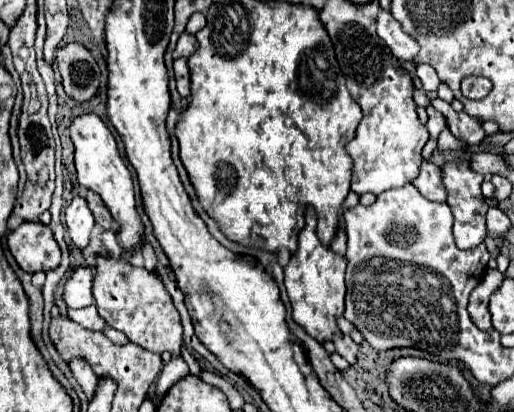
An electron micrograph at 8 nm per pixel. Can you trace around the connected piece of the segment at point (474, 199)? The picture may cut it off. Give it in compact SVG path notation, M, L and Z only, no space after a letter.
M452 162L446 164L442 168L442 176L444 176L444 184L448 186L448 200L446 204L452 208L454 214L454 238L456 238L456 246L462 250L474 248L480 242L484 242L486 238L486 210L488 204L484 202L484 196L480 194L480 184L482 184L482 174L476 174L474 170L470 170L470 166L466 162Z

